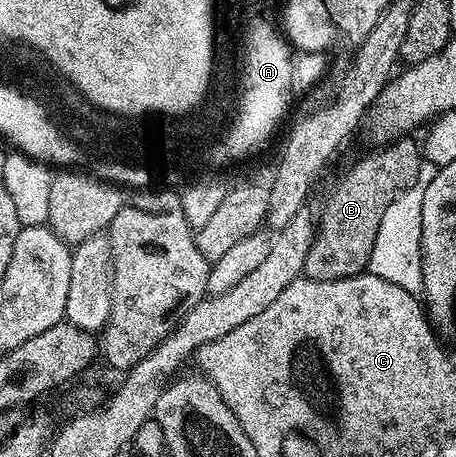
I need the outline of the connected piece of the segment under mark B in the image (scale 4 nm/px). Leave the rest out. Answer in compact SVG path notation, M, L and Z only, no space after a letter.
M396 137L377 151L356 159L340 175L340 180L328 191L320 219L315 220L310 251L306 253L303 278L314 281L338 281L361 274L370 261L382 213L403 191L417 186L422 151L412 137Z

